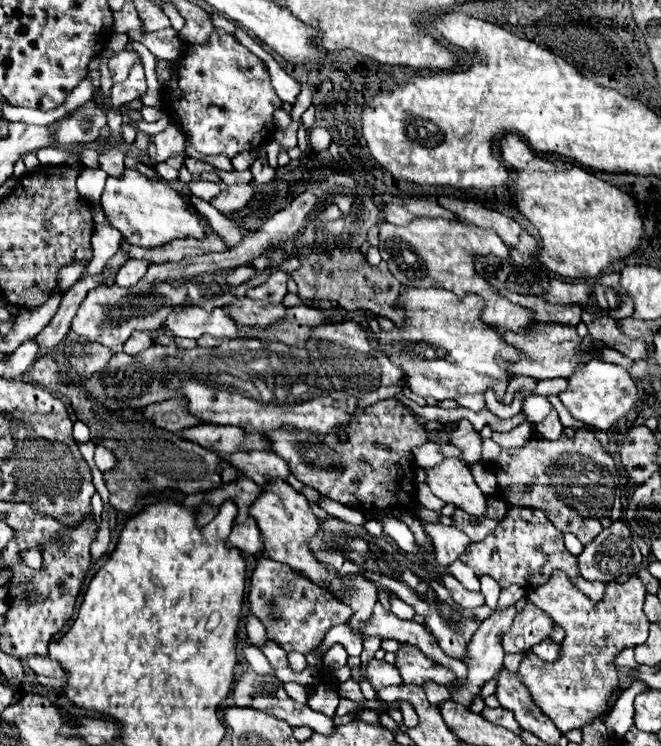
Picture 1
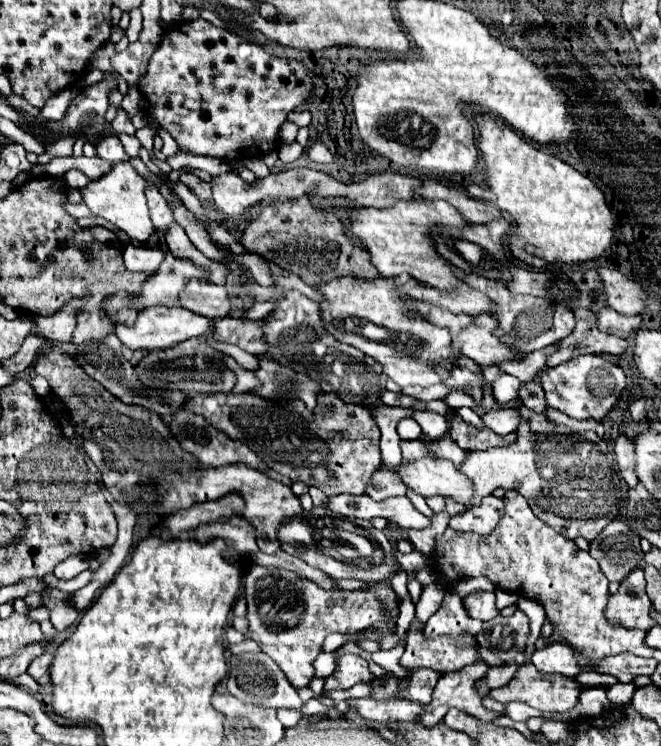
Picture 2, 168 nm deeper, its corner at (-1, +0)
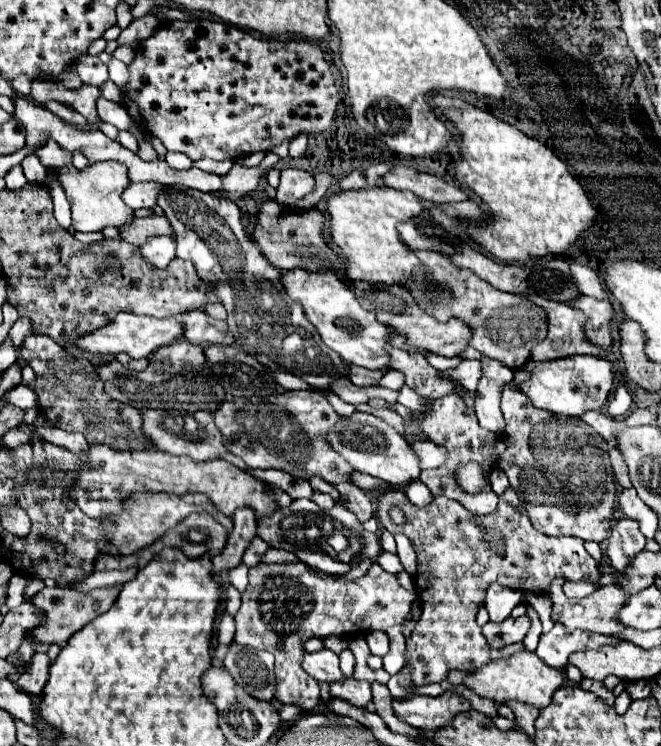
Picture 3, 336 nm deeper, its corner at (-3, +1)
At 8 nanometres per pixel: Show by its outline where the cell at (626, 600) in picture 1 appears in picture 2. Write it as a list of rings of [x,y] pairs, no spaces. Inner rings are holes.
[[[527,663],[527,665],[521,665],[515,671],[513,679],[505,687],[493,689],[491,691],[491,697],[495,701],[501,701],[501,703],[523,701],[523,703],[527,703],[527,705],[531,705],[531,707],[535,707],[539,711],[551,711],[551,713],[557,713],[559,711],[559,713],[565,713],[565,711],[571,711],[579,703],[581,691],[583,691],[583,685],[576,679],[561,677],[561,675],[553,675],[553,677],[545,679],[545,677],[541,677],[537,673],[537,669],[531,663]]]

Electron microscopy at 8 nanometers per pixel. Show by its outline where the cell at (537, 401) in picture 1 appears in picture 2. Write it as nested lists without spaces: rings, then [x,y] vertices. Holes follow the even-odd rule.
[[[509,409],[509,411],[489,411],[481,419],[495,433],[507,435],[507,433],[511,433],[511,431],[515,431],[519,427],[521,415],[515,409]]]

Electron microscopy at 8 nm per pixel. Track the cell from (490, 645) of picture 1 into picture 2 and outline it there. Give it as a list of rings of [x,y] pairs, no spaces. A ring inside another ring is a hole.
[[[477,661],[453,674],[443,673],[435,687],[433,701],[425,705],[425,711],[421,711],[421,723],[425,727],[437,725],[451,707],[457,707],[459,711],[465,711],[479,720],[493,722],[497,717],[481,705],[477,689],[477,683],[485,677],[487,669],[489,667],[485,663]]]

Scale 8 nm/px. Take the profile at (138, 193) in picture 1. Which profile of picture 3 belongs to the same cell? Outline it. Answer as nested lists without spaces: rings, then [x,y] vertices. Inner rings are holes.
[[[95,162],[95,164],[87,164],[81,172],[73,164],[65,164],[55,168],[55,176],[63,186],[67,200],[71,204],[75,230],[99,232],[105,226],[121,228],[125,222],[133,220],[133,210],[121,200],[121,194],[129,184],[127,168],[121,162]]]

